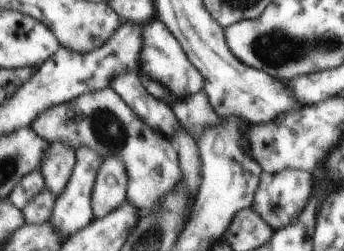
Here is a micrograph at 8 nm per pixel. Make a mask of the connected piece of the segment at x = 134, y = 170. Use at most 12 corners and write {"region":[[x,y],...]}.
{"region":[[111,87],[45,110],[37,135],[128,167],[151,214],[183,182],[173,141]]}

